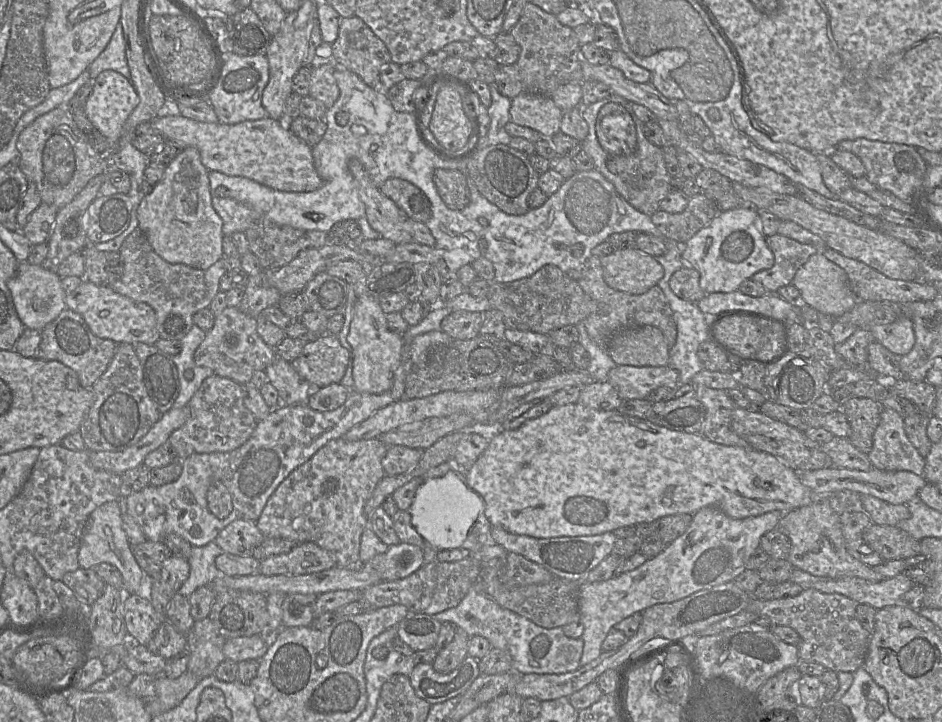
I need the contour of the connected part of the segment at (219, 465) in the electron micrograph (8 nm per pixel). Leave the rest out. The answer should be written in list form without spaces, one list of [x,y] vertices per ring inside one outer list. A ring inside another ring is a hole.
[[[400,365],[390,390],[381,394],[369,394],[350,389],[347,400],[333,411],[319,412],[312,410],[306,404],[273,408],[267,418],[257,422],[250,438],[239,448],[230,452],[194,453],[182,460],[182,471],[176,481],[162,486],[148,485],[142,490],[130,494],[126,498],[127,513],[141,527],[147,540],[163,542],[167,535],[177,534],[192,546],[198,547],[215,541],[218,533],[236,519],[256,522],[268,498],[295,469],[308,461],[330,440],[343,437],[351,428],[368,419],[379,409],[401,400],[404,396],[406,377],[406,371]],[[214,481],[221,481],[231,495],[232,510],[224,519],[214,516],[208,507],[207,491]]]

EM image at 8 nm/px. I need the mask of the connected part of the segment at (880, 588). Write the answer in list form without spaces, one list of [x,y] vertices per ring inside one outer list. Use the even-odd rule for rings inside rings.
[[[798,568],[793,569],[790,581],[800,585],[804,590],[816,589],[827,594],[841,594],[858,604],[868,604],[876,610],[900,604],[902,596],[914,586],[904,573],[872,582],[857,577],[815,576]]]

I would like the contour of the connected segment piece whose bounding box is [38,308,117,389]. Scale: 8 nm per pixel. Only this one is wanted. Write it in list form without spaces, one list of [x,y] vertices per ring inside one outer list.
[[[65,308],[60,315],[41,330],[41,343],[38,357],[45,360],[56,360],[74,370],[82,387],[89,388],[106,371],[114,357],[117,343],[110,339],[95,336],[83,317]]]

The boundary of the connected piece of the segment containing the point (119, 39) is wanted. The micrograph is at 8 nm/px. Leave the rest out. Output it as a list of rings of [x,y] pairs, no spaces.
[[[119,23],[104,51],[89,66],[90,79],[95,80],[103,71],[114,70],[131,81],[131,74],[126,60],[123,27]]]

